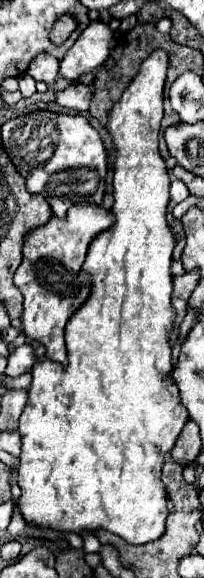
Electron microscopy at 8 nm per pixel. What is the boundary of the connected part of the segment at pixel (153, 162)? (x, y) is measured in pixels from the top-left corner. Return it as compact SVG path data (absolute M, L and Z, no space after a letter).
M154 50L140 66L140 72L136 78L130 82L126 92L122 94L120 102L114 104L110 116L108 116L108 132L114 142L116 150L116 162L114 162L114 206L112 212L116 216L116 224L108 230L104 230L96 240L90 244L84 270L92 276L92 294L84 302L84 306L70 318L66 324L66 348L68 348L68 366L62 366L52 360L38 360L32 366L32 376L34 382L28 390L28 402L24 406L24 412L19 418L18 432L22 436L22 454L20 454L20 466L18 469L17 482L22 490L18 498L18 512L28 524L36 524L38 528L54 530L54 532L92 532L96 534L100 528L108 530L122 540L126 540L132 546L148 544L158 540L164 534L164 522L168 516L166 508L166 488L160 480L160 470L162 464L170 458L170 450L182 432L184 424L188 422L188 412L184 412L184 406L180 404L178 398L178 388L172 384L172 364L170 364L170 332L172 332L172 320L174 320L174 310L170 304L170 294L172 294L172 276L170 276L170 264L172 264L172 250L174 250L174 236L168 228L166 222L166 208L170 202L170 176L166 172L166 164L160 158L158 152L158 134L160 134L160 120L164 116L162 110L162 94L164 94L164 78L168 70L168 54L164 50Z

